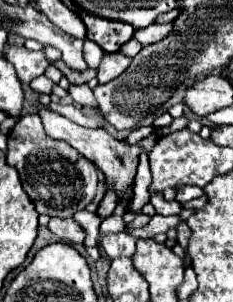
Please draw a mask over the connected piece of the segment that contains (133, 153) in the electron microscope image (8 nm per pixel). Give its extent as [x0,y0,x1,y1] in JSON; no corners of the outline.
[36,103,158,197]

